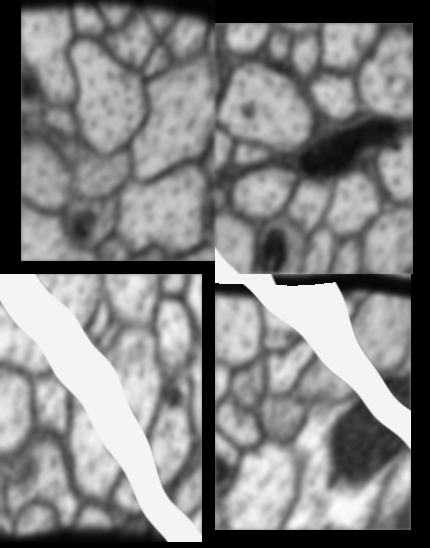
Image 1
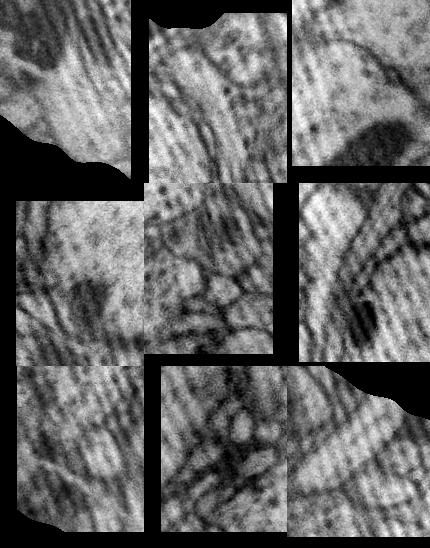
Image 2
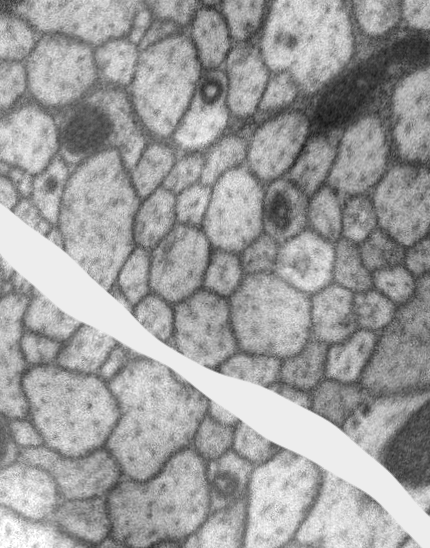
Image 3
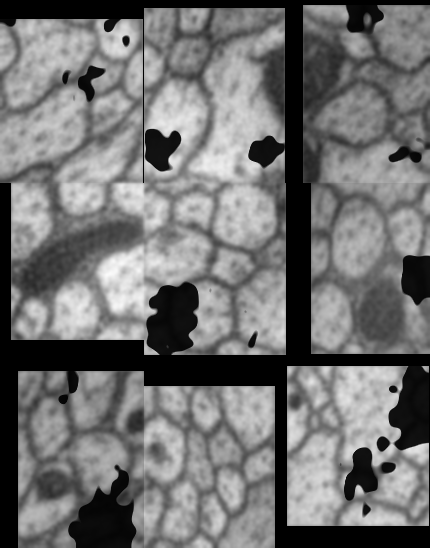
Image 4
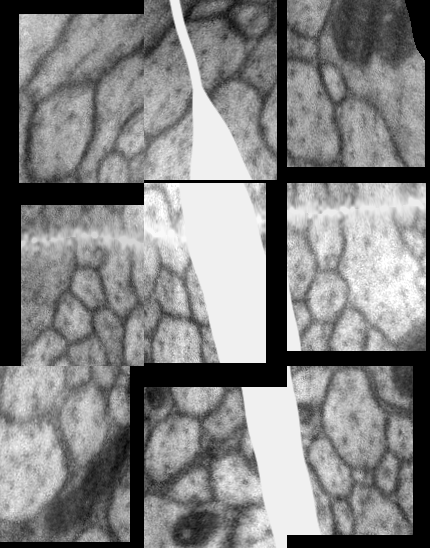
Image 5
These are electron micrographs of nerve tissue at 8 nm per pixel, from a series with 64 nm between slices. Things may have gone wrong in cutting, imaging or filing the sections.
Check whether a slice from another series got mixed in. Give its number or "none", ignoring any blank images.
2

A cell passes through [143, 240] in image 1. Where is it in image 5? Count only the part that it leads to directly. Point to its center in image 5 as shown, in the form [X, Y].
[162, 84]

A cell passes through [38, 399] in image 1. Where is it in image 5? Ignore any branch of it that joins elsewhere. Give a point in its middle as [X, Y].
[405, 438]

